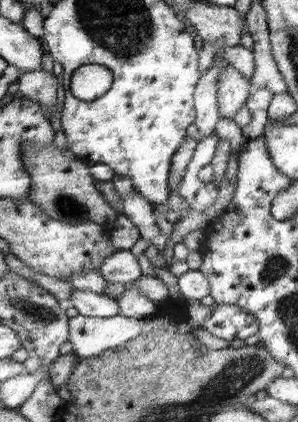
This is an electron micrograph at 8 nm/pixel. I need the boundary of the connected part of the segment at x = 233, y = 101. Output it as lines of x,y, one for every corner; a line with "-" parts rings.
228,64
218,78
218,106
220,119
234,119
239,108
246,103
253,87
234,66

